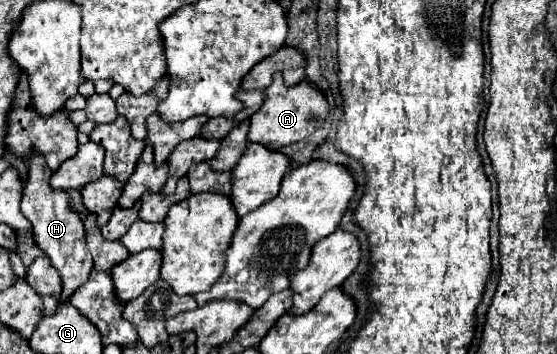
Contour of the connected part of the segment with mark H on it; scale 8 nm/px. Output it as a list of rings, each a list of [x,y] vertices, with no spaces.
[[[30,154],[30,158],[26,158],[26,164],[28,164],[28,178],[24,186],[22,214],[32,224],[36,244],[42,246],[52,266],[62,276],[62,286],[64,286],[62,302],[66,302],[70,294],[88,280],[88,274],[92,270],[92,258],[90,258],[90,250],[86,250],[86,234],[82,230],[82,218],[76,210],[72,210],[70,194],[66,190],[54,190],[50,186],[52,172],[48,170],[42,154]]]

